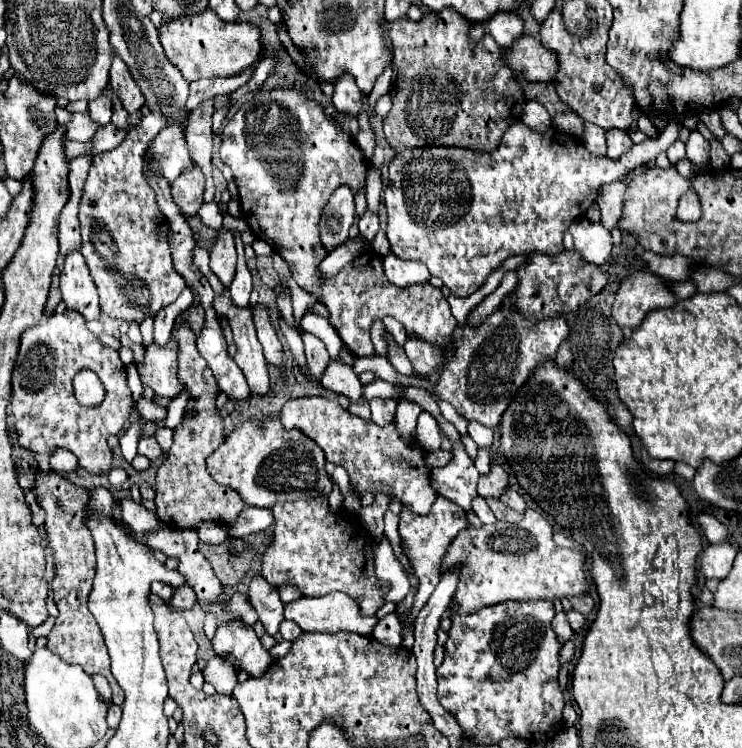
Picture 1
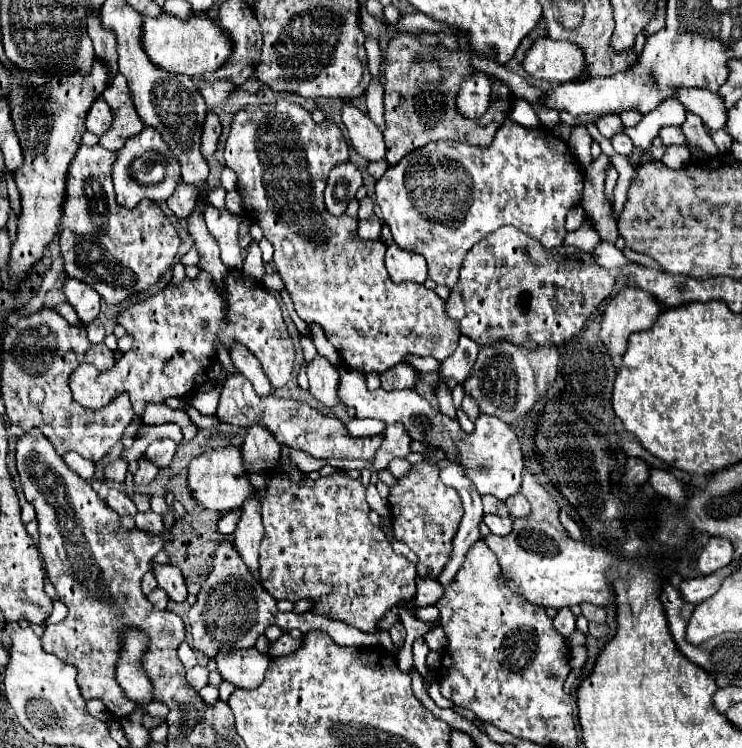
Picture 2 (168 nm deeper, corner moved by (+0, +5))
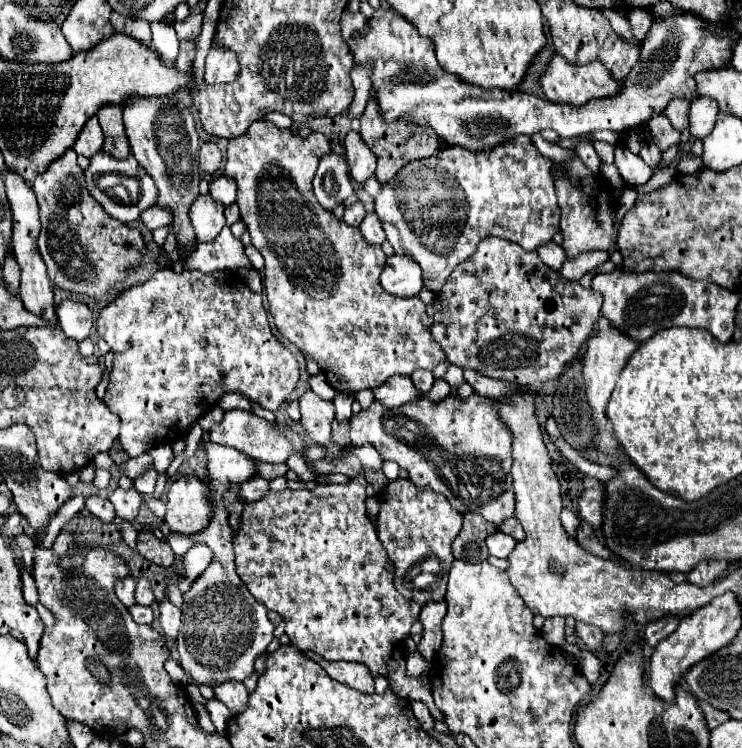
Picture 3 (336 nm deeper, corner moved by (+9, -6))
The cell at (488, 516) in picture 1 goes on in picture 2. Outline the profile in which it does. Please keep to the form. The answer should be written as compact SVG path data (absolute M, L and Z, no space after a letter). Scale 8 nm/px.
M486 515L484 523L488 525L488 529L494 535L508 535L510 529L512 529L512 519L504 519L504 517L498 517L498 515Z

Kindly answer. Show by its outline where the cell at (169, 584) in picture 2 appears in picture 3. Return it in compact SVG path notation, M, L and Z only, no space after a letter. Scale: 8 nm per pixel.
M169 600L159 602L159 612L161 612L161 624L163 624L163 636L165 638L177 638L179 626L181 626L181 612L175 608Z

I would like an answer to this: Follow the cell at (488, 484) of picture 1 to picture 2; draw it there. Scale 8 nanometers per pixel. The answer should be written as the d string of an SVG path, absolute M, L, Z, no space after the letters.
M340 369L340 387L338 395L346 407L354 407L358 419L380 419L384 423L402 423L412 441L420 441L428 447L442 449L448 461L458 461L462 469L466 469L466 477L474 481L474 487L480 495L494 495L502 503L520 491L524 457L520 449L520 439L512 431L510 425L500 421L494 415L480 413L474 421L474 431L466 433L458 421L436 411L424 397L420 397L414 389L402 391L384 391L376 389L370 393L366 389L366 379L358 371Z

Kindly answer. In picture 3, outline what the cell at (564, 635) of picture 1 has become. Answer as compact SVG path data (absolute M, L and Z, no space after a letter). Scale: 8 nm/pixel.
M561 616L547 618L541 634L545 640L549 640L549 644L563 646L565 644L565 618L561 618Z

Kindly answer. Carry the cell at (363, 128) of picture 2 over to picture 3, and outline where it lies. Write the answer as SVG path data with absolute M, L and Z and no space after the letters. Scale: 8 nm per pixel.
M349 132L345 136L345 150L347 150L347 162L351 170L351 178L359 184L363 184L367 178L375 174L377 156L373 150L365 144L365 140L357 132Z

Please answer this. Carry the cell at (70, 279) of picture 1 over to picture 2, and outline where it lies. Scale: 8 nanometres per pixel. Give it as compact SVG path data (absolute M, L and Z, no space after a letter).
M66 279L64 293L66 293L68 303L74 307L74 311L78 313L82 323L90 323L90 321L94 321L98 317L100 297L90 285L86 285L86 283L78 281L78 279Z

